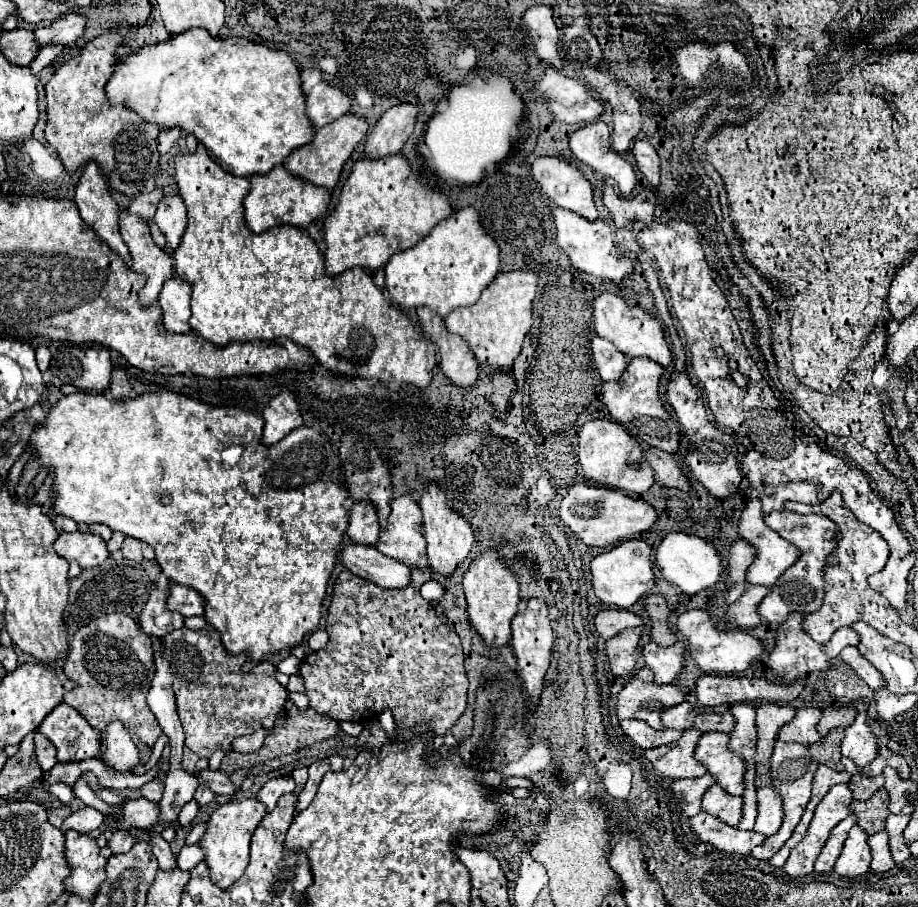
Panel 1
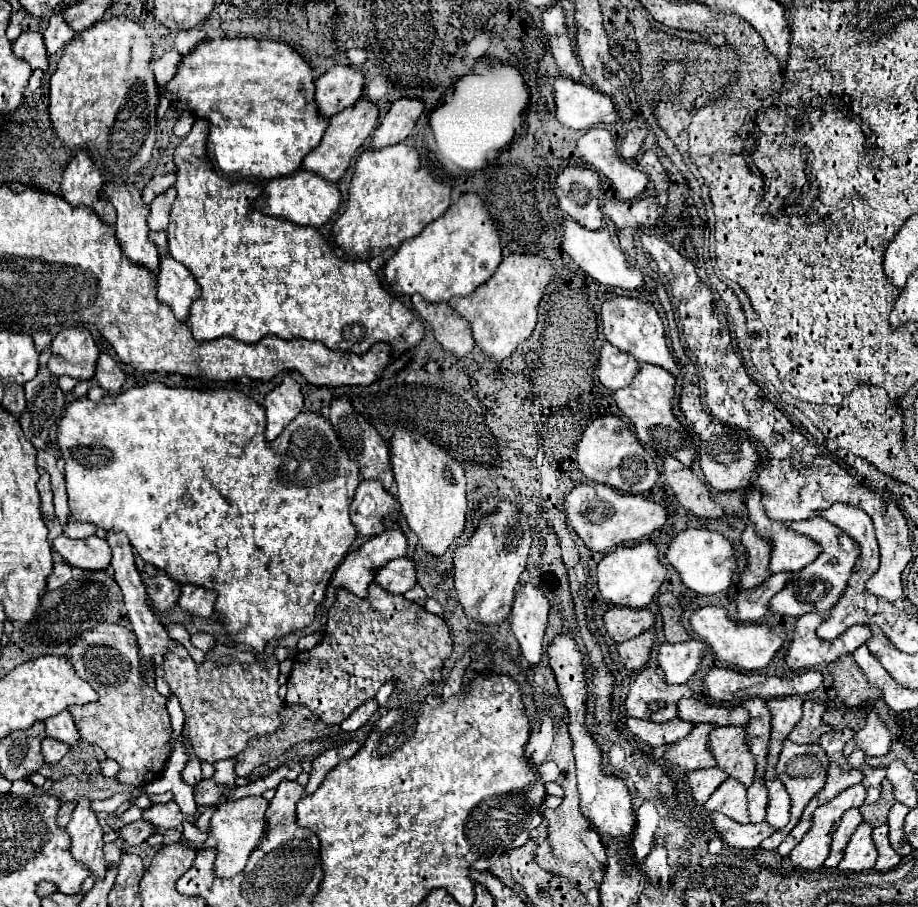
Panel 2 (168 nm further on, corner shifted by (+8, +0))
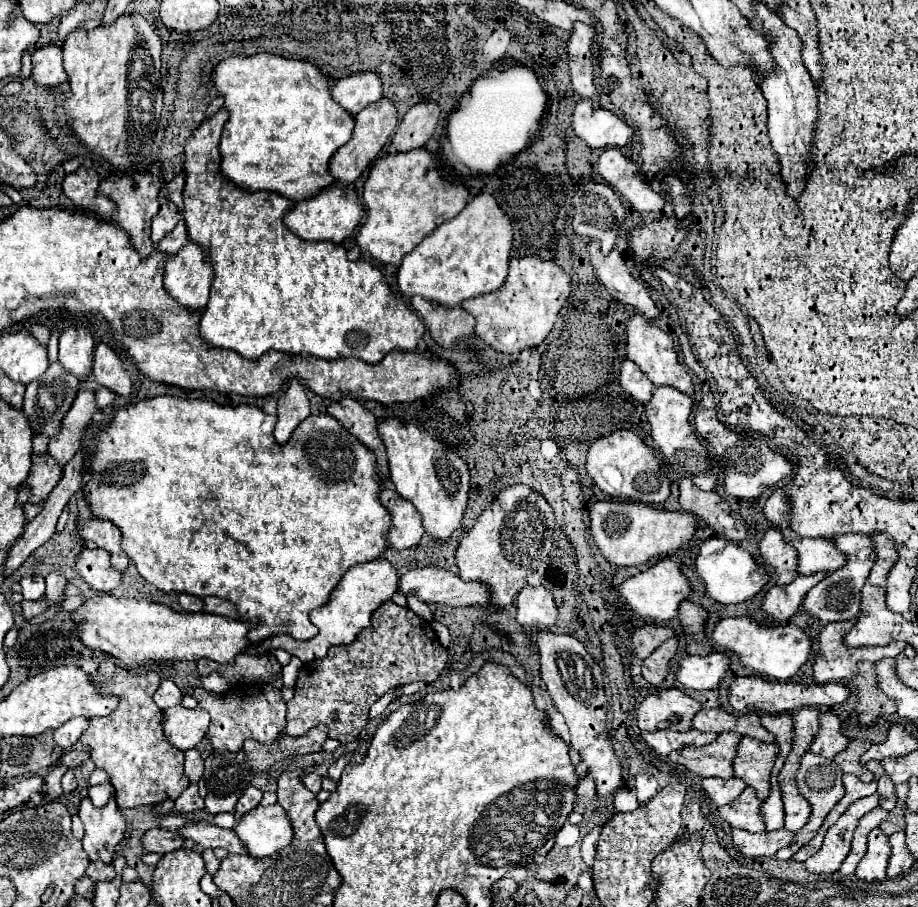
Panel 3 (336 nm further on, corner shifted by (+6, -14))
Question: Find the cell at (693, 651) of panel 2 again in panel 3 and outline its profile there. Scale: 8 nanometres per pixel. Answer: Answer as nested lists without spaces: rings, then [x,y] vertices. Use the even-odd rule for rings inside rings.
[[[714,652],[708,656],[684,656],[676,670],[676,682],[692,690],[716,688],[728,672],[728,656]]]

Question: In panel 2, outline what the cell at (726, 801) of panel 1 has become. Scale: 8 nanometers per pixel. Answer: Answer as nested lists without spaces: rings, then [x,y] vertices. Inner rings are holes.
[[[728,778],[722,786],[718,786],[718,790],[708,798],[708,802],[704,806],[706,806],[706,810],[726,814],[740,824],[750,822],[746,786],[742,786],[742,782],[738,782],[734,778]]]

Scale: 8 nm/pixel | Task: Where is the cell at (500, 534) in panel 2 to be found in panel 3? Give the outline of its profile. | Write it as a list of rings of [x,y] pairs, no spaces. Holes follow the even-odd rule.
[[[516,486],[502,490],[460,540],[456,550],[460,578],[464,582],[486,584],[490,604],[502,610],[510,608],[522,586],[526,586],[528,574],[532,574],[552,550],[550,536],[554,536],[556,516],[550,514],[550,508],[546,498],[540,498],[540,494],[528,486],[522,486],[522,490]]]

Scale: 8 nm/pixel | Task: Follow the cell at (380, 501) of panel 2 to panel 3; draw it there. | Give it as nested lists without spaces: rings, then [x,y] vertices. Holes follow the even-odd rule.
[[[384,488],[380,492],[380,502],[384,504],[384,508],[388,508],[392,516],[392,526],[386,532],[386,544],[394,550],[416,546],[424,534],[422,520],[416,508],[408,500],[400,498],[400,494],[392,488]]]

